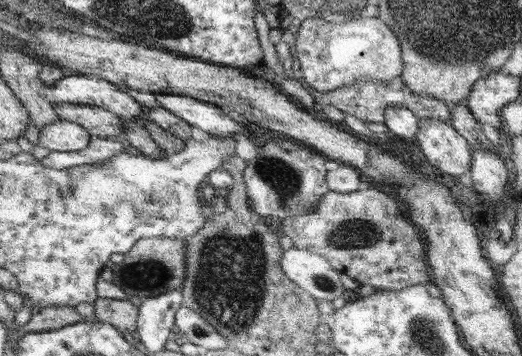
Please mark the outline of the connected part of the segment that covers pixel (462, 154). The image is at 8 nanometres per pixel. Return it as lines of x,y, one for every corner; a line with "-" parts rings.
420,120
416,143
433,167
449,175
458,176
473,167
472,145
453,125
443,120

